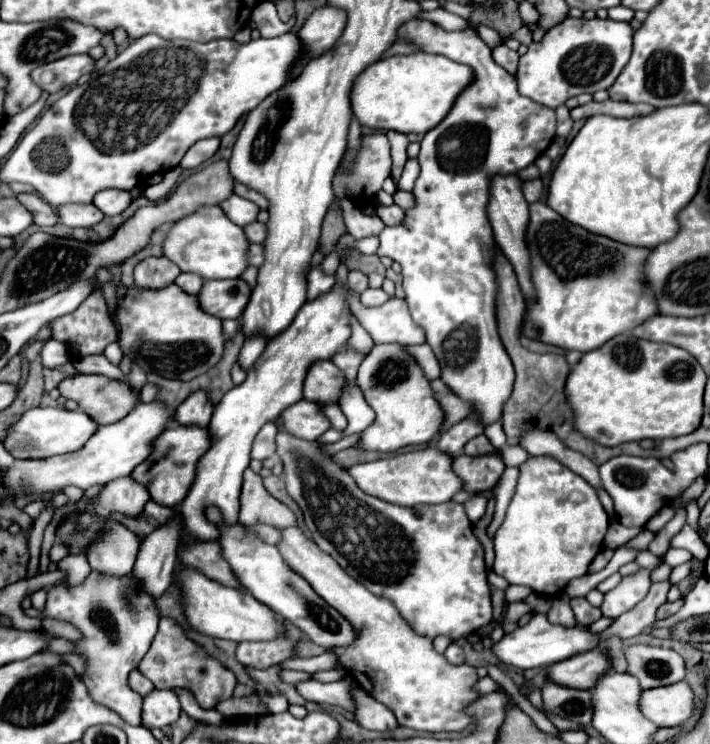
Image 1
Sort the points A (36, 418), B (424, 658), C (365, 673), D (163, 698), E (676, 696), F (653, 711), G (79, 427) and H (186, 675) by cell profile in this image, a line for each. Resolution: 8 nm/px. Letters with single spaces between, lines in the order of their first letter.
A G
B C
D
E F
H

